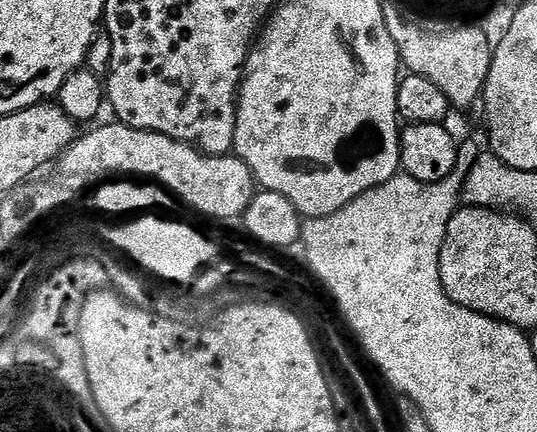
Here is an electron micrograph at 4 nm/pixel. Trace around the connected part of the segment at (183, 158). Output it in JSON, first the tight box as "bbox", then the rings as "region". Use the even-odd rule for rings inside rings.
{"bbox":[58,121,255,213],"region":[[[111,121],[105,127],[93,126],[77,137],[64,152],[58,166],[64,179],[70,177],[93,177],[102,171],[148,171],[157,173],[170,186],[192,198],[201,209],[213,213],[233,212],[246,201],[248,192],[255,184],[252,170],[235,154],[205,155],[203,151],[162,133],[143,131],[128,127],[125,123]],[[96,127],[96,128],[95,128]]]}

